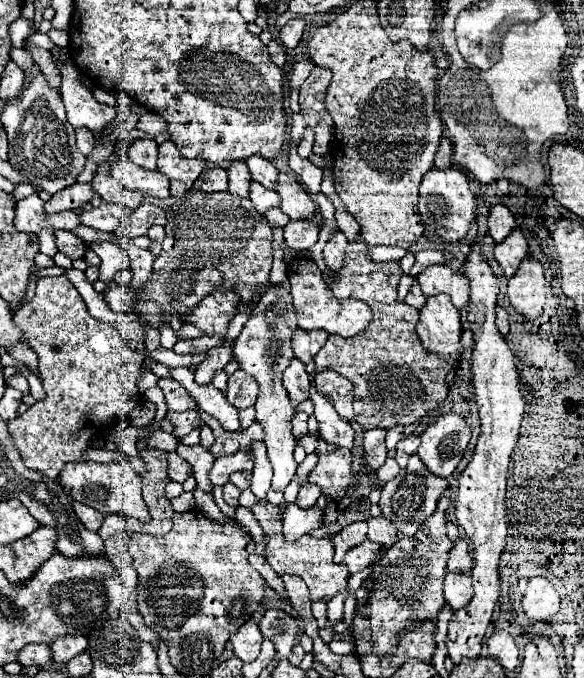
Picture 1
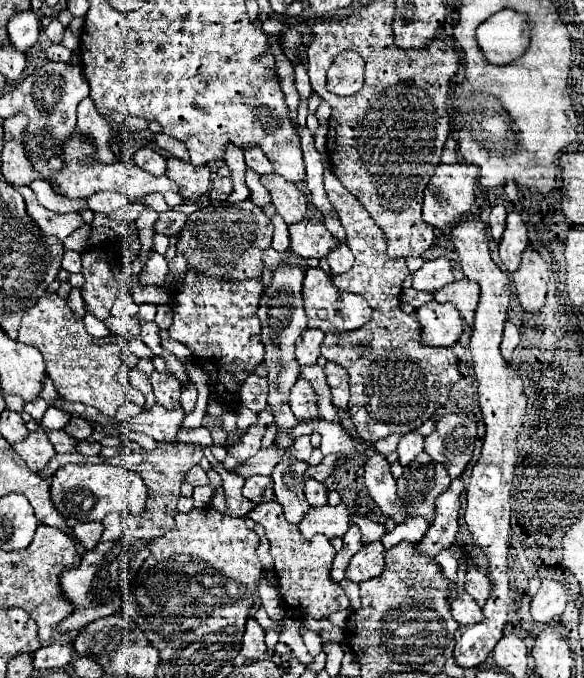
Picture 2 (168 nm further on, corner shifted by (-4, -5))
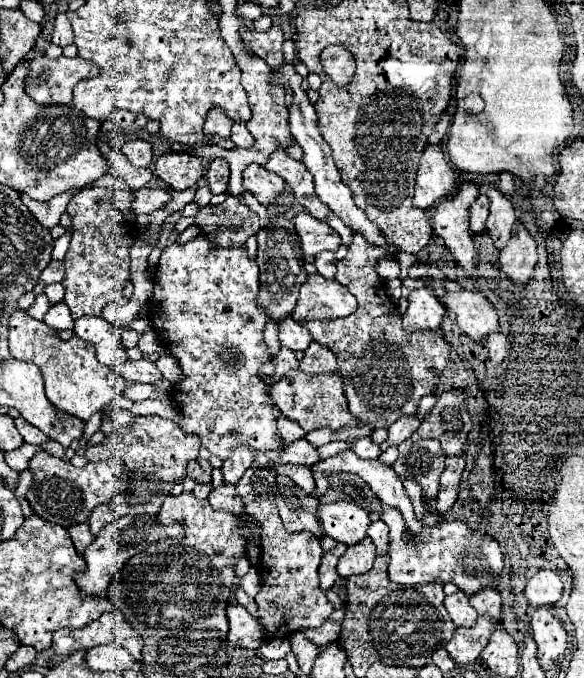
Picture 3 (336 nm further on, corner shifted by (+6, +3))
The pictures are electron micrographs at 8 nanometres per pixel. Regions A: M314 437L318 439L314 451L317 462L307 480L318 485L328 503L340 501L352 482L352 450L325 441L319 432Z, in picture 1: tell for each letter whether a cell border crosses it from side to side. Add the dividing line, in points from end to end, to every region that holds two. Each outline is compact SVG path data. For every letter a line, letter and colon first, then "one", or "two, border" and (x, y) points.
A: one

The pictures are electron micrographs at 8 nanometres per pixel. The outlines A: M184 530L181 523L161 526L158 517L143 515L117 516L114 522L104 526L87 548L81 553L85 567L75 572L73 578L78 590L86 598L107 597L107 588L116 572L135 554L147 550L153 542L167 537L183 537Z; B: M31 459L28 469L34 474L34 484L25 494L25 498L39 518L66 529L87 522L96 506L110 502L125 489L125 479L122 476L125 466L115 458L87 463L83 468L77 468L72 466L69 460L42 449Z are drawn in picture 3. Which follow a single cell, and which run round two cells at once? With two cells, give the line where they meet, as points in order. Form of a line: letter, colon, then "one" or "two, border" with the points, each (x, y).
A: one
B: one

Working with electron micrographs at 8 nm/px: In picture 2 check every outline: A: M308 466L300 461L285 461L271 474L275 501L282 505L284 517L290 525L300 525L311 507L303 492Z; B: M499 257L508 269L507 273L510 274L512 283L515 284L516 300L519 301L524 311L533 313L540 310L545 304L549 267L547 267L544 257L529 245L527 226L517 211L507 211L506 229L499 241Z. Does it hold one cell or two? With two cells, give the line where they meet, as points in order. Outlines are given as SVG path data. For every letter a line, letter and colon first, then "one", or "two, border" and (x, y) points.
A: one
B: two, border (528, 244), (521, 252), (519, 264), (510, 274)

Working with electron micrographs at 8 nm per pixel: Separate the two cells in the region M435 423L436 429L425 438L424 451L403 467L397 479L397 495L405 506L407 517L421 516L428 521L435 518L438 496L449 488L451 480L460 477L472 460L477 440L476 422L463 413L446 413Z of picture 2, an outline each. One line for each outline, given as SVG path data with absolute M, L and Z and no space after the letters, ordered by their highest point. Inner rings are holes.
M446 413L435 423L436 429L425 438L424 451L435 462L446 466L448 475L456 479L472 460L476 422L463 413Z
M426 451L418 454L403 467L397 479L397 495L405 506L407 517L435 518L438 496L449 488L453 480L443 464L435 462Z

